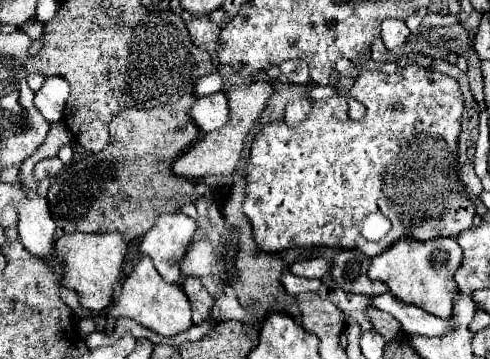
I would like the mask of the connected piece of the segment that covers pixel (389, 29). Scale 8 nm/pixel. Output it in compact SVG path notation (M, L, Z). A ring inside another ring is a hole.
M398 19L382 21L382 41L388 51L402 47L402 43L408 39L408 35L410 35L410 29L406 27L404 21L398 21Z

